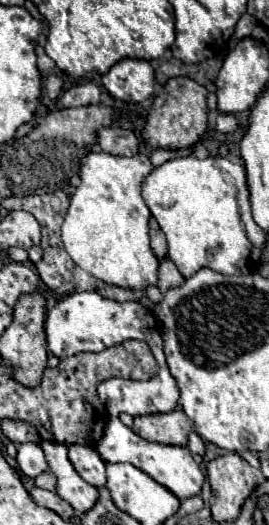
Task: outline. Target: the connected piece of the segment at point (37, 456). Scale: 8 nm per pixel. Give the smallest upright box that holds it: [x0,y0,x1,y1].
[17,442,49,478]

